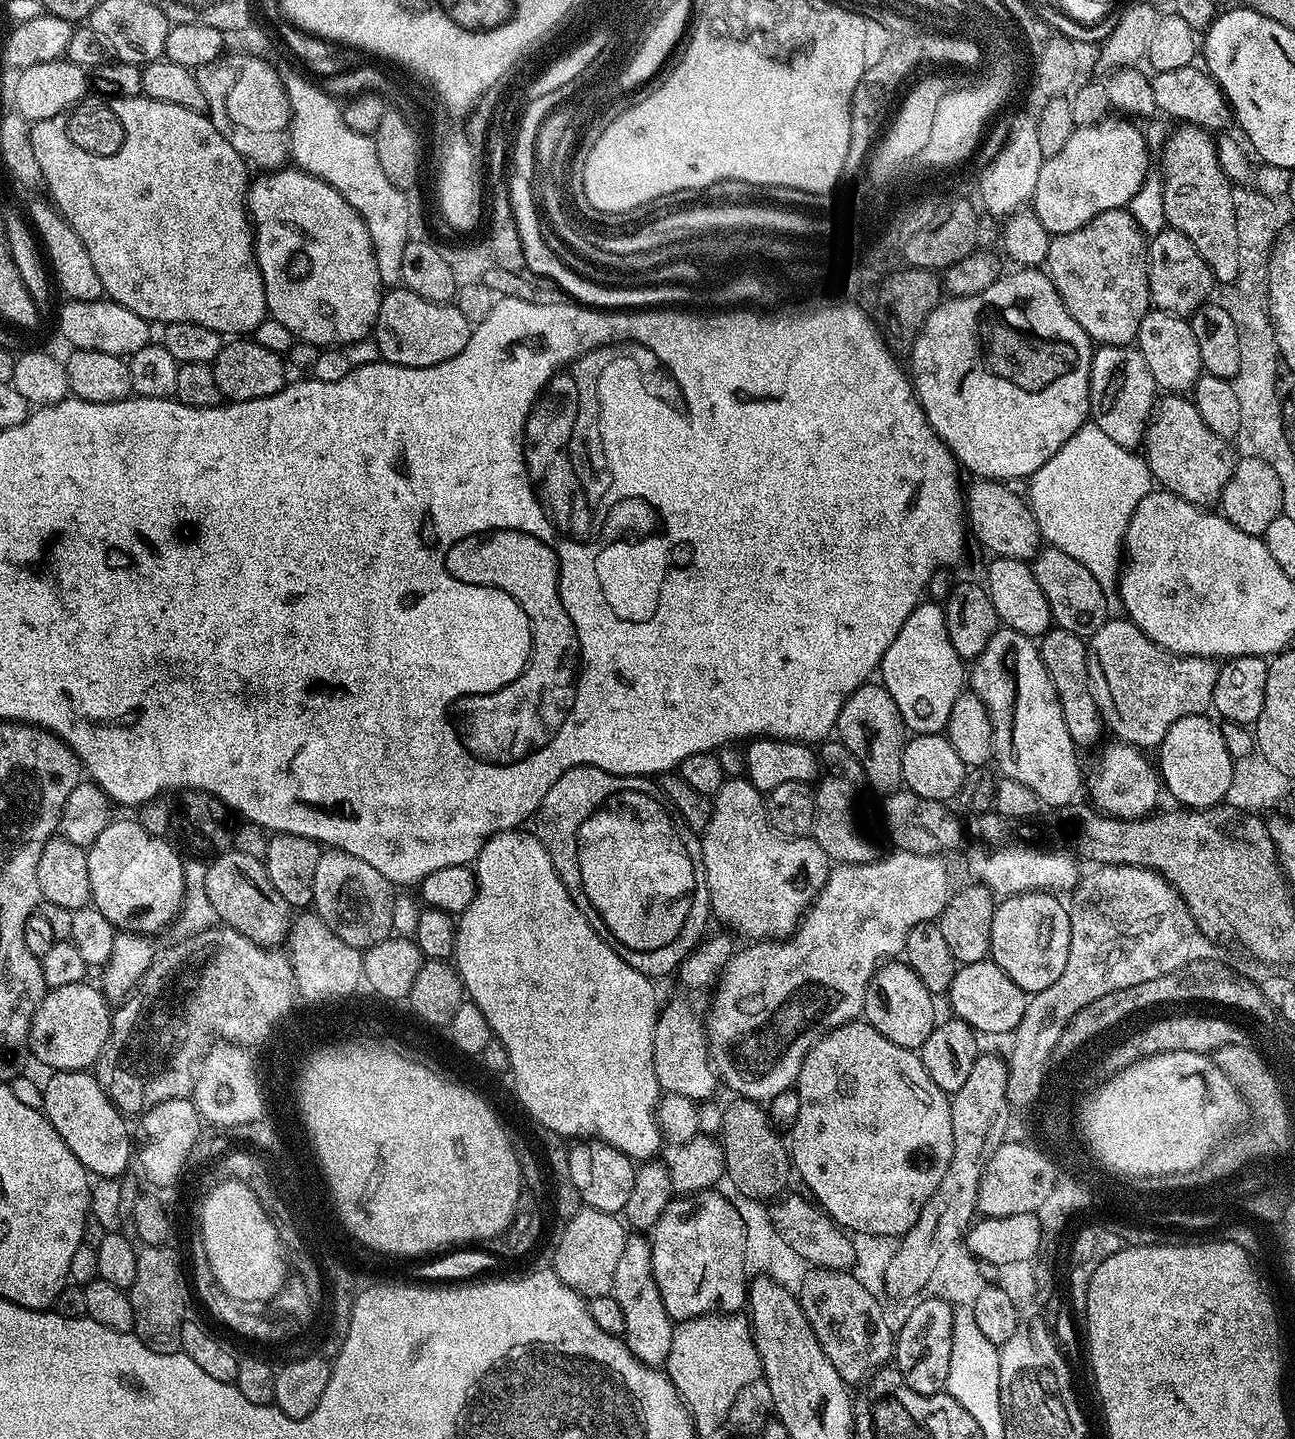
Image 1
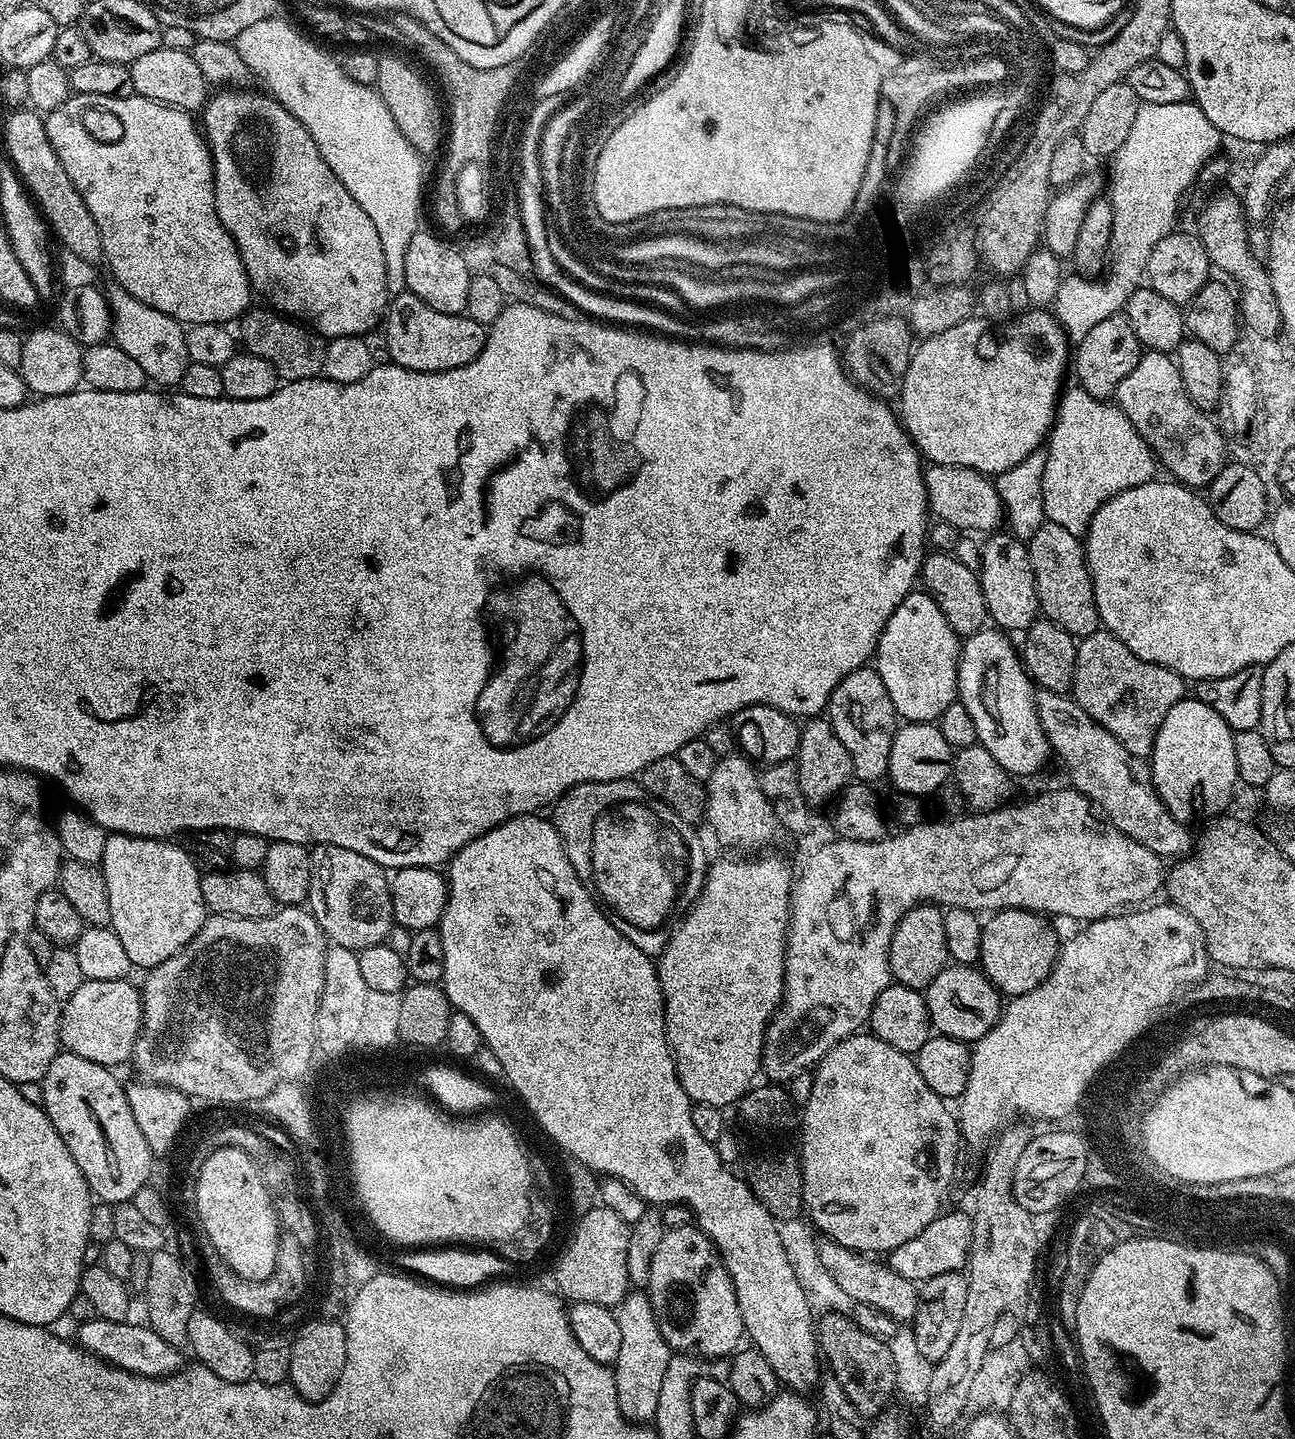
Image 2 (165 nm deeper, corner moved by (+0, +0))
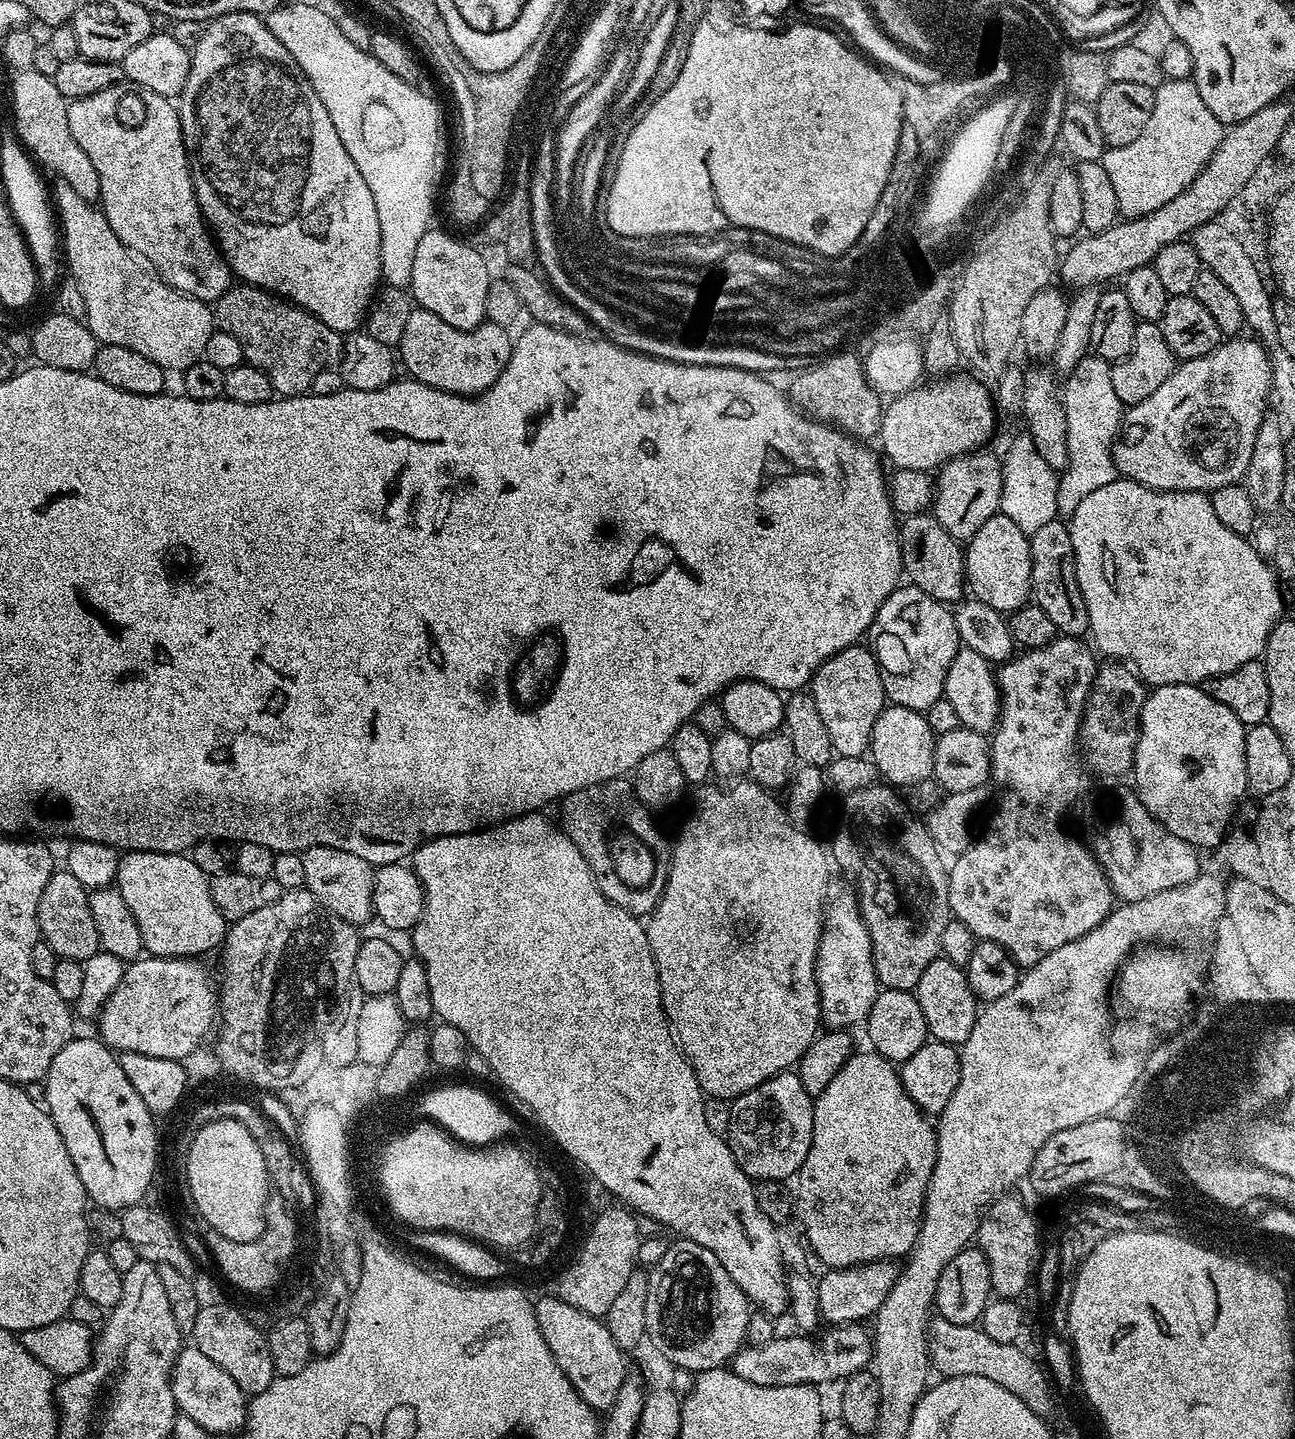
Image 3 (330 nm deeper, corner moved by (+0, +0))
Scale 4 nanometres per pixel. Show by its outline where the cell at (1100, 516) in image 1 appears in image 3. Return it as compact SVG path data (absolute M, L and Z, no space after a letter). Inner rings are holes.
M1095 354L1084 356L1082 362L1067 373L1062 403L1066 416L1068 464L1059 473L1058 513L1061 517L1071 517L1072 512L1078 510L1078 505L1098 490L1098 486L1106 486L1118 479L1112 447L1120 432L1126 406L1110 382L1111 373L1112 364Z

